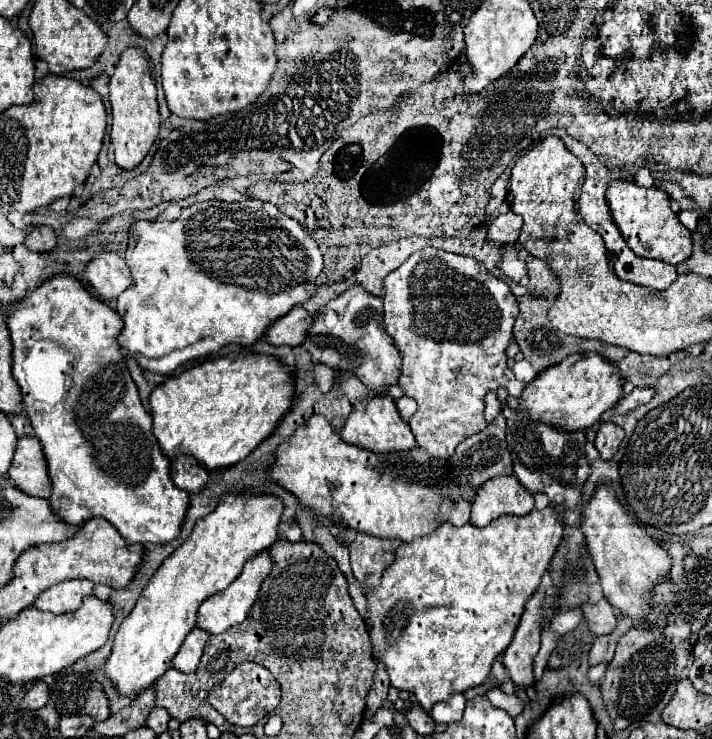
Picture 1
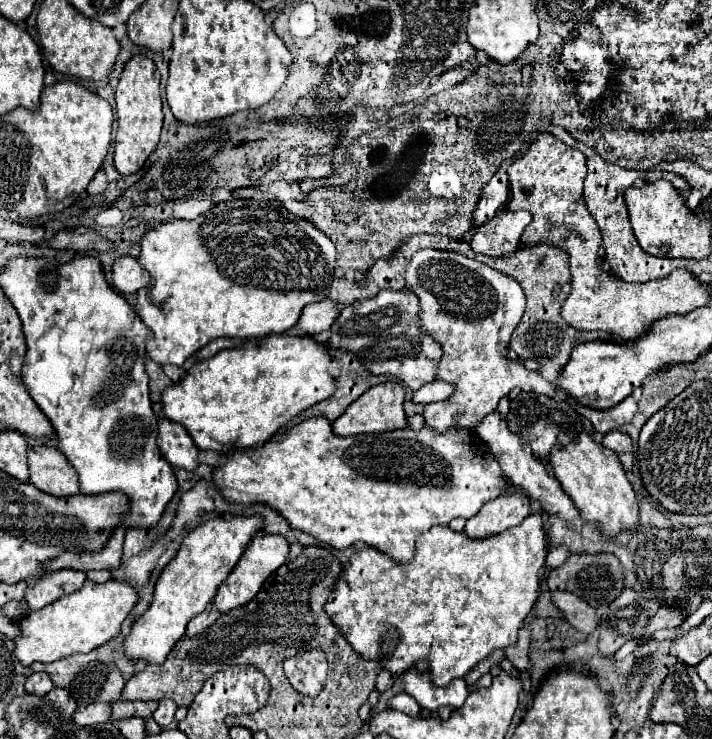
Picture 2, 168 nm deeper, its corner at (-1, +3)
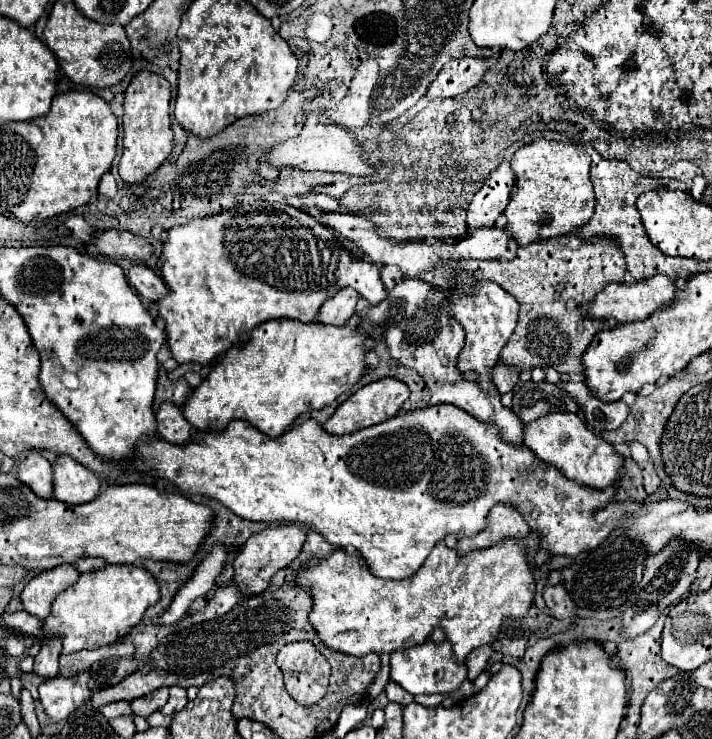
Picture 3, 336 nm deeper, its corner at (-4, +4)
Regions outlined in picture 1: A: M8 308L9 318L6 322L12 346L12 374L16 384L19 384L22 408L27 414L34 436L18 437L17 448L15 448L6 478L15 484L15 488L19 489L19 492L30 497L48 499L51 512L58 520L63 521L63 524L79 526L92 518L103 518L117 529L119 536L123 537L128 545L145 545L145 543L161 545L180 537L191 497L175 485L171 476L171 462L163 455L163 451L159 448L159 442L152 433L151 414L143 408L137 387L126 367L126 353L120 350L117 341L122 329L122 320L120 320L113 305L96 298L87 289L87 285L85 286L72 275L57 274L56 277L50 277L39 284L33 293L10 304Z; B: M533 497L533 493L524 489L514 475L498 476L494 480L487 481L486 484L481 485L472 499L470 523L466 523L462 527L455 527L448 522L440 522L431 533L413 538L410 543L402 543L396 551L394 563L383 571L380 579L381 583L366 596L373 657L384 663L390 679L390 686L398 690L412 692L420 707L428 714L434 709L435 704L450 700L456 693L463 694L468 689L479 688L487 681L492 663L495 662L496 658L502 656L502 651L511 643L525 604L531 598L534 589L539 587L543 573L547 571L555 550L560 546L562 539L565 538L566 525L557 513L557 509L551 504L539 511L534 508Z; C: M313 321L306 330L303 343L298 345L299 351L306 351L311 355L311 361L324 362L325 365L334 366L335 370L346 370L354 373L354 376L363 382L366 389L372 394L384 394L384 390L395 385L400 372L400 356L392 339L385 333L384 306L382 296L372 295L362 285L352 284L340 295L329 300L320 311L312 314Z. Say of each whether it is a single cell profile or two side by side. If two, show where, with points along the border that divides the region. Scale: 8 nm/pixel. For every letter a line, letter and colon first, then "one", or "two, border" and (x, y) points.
A: two, border (33, 436), (39, 441), (42, 448), (47, 479), (50, 482), (48, 498)
B: two, border (533, 507), (522, 515), (501, 514), (485, 526), (478, 526), (470, 522)
C: one

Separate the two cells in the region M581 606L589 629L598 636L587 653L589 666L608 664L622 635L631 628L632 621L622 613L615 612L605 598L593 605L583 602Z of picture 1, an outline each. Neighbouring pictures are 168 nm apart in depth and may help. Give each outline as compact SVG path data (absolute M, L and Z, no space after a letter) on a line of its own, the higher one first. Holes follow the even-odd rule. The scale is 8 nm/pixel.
M605 598L598 603L593 603L593 605L583 602L581 606L584 619L595 635L607 635L617 627L617 614Z
M616 612L616 614L617 627L612 630L612 633L598 636L590 646L590 650L587 653L589 666L596 666L599 663L608 664L608 661L611 661L611 658L614 657L617 643L619 643L622 635L631 628L632 621L628 620L628 617L624 617L619 612Z

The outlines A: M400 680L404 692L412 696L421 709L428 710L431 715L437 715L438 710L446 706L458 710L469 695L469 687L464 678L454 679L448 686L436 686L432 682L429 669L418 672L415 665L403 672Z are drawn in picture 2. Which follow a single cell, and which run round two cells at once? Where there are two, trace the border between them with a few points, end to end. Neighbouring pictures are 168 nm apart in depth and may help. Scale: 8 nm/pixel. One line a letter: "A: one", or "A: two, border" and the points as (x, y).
A: one

